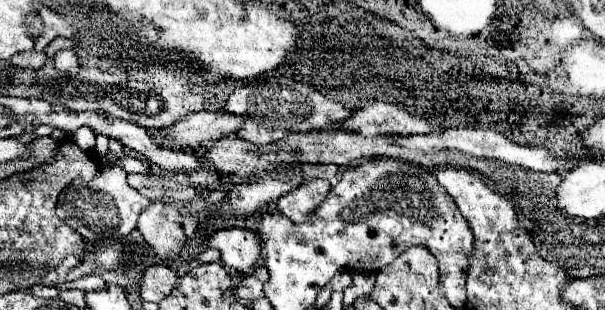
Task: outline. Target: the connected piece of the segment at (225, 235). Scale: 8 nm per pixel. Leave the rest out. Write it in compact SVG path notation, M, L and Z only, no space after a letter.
M227 228L217 230L209 238L205 238L207 248L215 248L221 252L221 262L237 272L251 274L259 260L259 240L251 230L243 228Z

